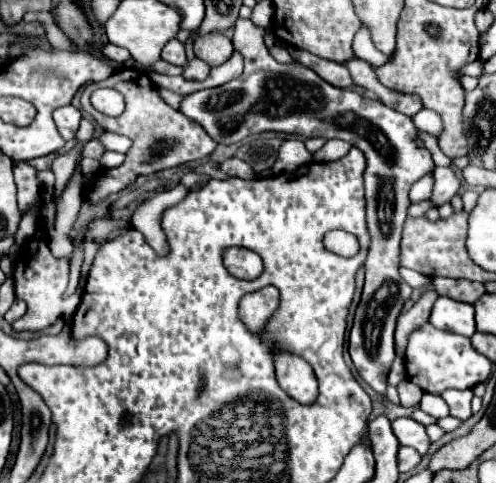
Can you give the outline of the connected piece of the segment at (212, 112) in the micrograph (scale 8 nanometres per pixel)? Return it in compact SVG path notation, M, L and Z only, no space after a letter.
M239 17L235 21L233 45L245 57L245 69L241 77L213 89L201 89L185 95L181 99L179 111L201 123L217 143L237 143L253 133L281 131L301 137L325 139L335 135L365 153L365 201L371 243L365 261L365 287L361 305L357 307L353 329L349 333L349 355L361 379L377 395L385 397L387 375L395 359L395 321L403 309L403 303L411 297L413 291L399 275L399 241L403 223L407 219L407 209L411 205L409 189L415 181L433 169L433 159L409 115L403 115L383 105L381 101L361 97L349 89L333 87L299 61L275 61L263 43L265 31L267 29L255 27L251 19Z

